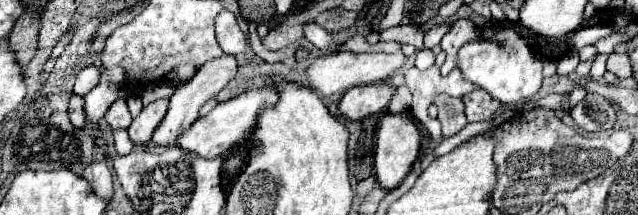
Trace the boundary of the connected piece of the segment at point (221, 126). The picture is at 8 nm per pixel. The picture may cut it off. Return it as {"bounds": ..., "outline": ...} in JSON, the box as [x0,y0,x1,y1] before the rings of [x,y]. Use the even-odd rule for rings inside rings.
{"bounds":[177,88,277,158],"outline":[[[253,88],[249,92],[239,94],[237,98],[221,102],[207,116],[197,118],[187,130],[183,130],[181,136],[177,138],[177,146],[187,152],[193,152],[201,158],[217,158],[223,152],[227,152],[231,146],[243,142],[251,134],[251,130],[255,128],[255,118],[259,114],[259,110],[263,106],[269,106],[271,102],[275,102],[275,98],[277,98],[277,94],[273,88]]]}

